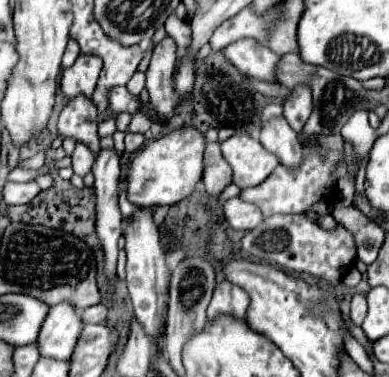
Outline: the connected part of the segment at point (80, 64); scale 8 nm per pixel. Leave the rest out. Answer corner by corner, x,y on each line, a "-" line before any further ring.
79,54
75,64
71,68
63,70
61,92
67,98
73,98
77,94
85,94
87,98
91,98
91,94
97,86
99,70
101,70
101,58
97,58
93,54

